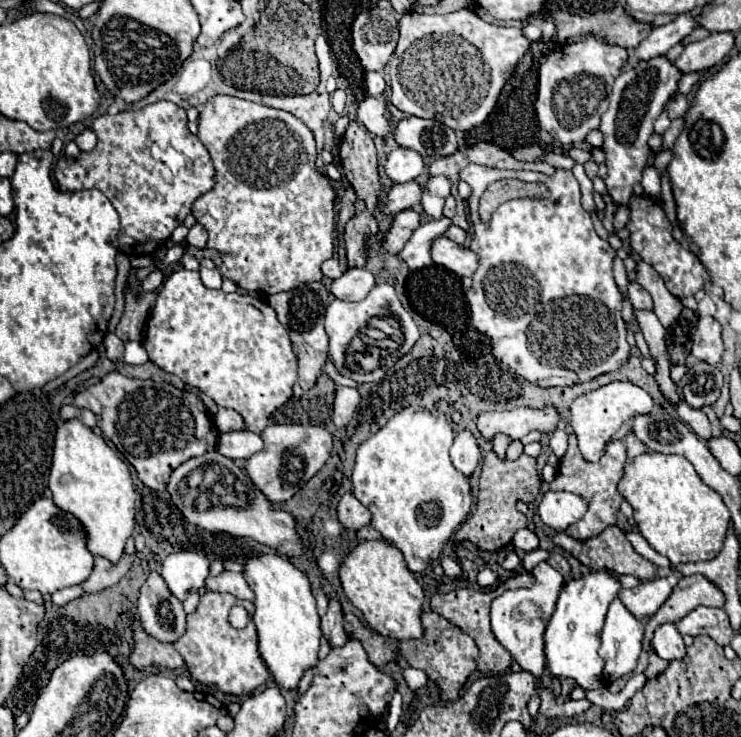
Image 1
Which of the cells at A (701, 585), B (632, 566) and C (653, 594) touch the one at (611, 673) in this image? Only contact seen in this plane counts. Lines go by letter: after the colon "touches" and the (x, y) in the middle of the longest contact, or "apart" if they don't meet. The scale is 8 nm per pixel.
A: touches (641, 646)
B: apart
C: touches (628, 609)

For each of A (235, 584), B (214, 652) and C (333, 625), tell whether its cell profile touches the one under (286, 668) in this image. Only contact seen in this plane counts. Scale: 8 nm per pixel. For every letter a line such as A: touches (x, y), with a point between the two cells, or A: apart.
A: touches (249, 586)
B: touches (258, 649)
C: touches (320, 626)

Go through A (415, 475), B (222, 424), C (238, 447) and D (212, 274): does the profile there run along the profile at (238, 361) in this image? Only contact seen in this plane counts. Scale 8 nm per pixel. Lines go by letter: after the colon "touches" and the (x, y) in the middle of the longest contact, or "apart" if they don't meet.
A: apart
B: touches (235, 411)
C: touches (252, 431)
D: touches (203, 283)

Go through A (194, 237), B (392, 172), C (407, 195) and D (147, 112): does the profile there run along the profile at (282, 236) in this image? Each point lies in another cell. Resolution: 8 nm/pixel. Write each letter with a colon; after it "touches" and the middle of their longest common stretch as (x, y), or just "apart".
A: touches (205, 231)
B: apart
C: apart
D: touches (213, 167)

